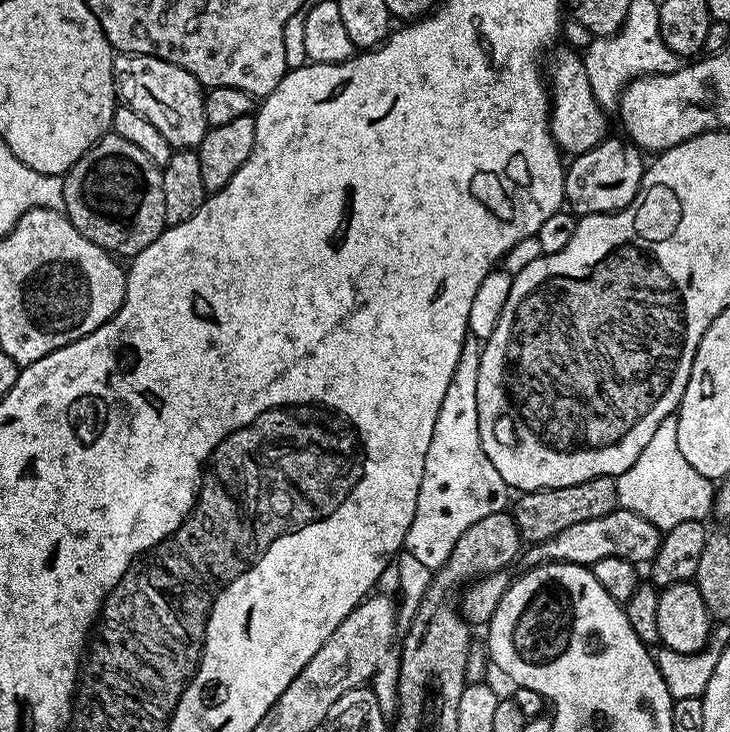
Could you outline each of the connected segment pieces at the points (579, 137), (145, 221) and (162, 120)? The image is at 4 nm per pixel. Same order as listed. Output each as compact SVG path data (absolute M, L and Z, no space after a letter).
M564 48L561 52L553 51L552 56L552 76L550 72L550 115L548 117L548 131L556 140L556 145L561 153L575 158L586 150L594 150L609 135L608 120L605 109L600 107L599 102L594 98L594 90L590 90L590 78L586 78L586 66L581 53L571 52Z
M109 131L63 177L64 207L69 222L90 242L117 258L137 256L166 227L162 170L138 146Z
M120 54L112 61L112 80L116 83L116 94L120 104L130 106L130 110L138 110L142 118L146 118L157 128L176 150L195 150L200 147L202 138L208 133L208 119L204 109L205 89L196 81L194 74L182 70L182 66L174 66L162 58L153 56L130 56Z

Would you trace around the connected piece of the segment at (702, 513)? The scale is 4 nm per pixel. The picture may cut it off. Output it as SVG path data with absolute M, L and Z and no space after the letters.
M675 415L668 416L654 430L654 438L646 442L646 450L638 454L638 462L621 476L615 477L618 486L618 505L629 512L646 518L661 532L668 531L679 522L704 520L714 508L714 484L707 480L678 450L678 422Z

